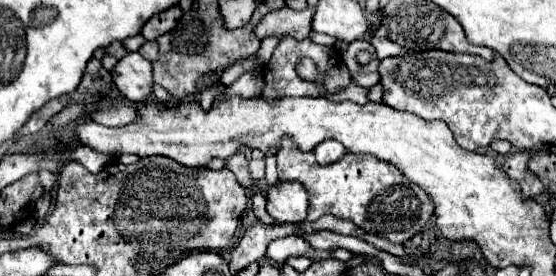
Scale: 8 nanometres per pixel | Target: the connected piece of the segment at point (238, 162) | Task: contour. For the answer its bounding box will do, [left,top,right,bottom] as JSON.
[226,151,252,187]

